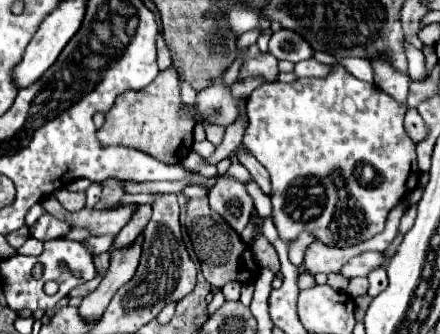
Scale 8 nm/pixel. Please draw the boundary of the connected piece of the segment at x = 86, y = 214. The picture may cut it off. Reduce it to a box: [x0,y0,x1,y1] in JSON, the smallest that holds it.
[46,200,136,236]

